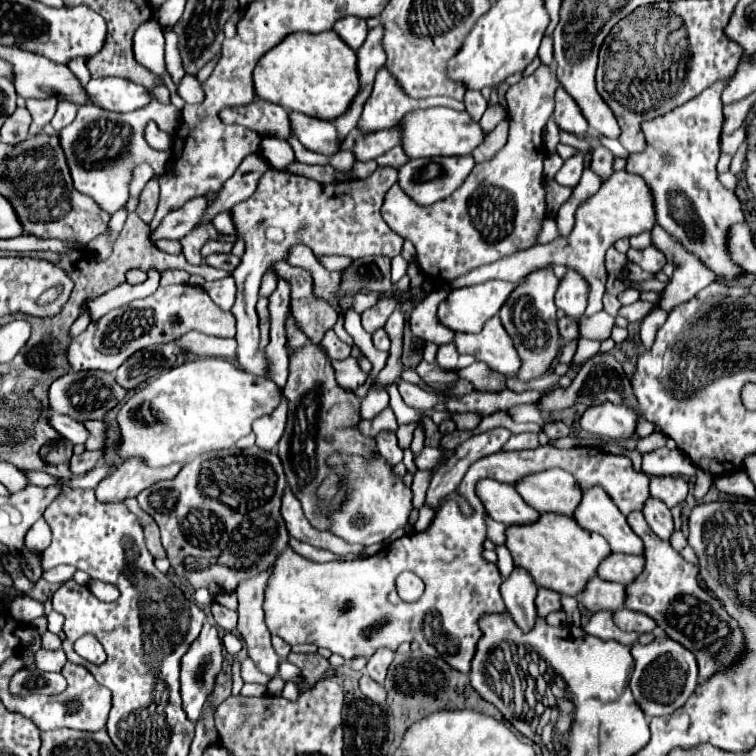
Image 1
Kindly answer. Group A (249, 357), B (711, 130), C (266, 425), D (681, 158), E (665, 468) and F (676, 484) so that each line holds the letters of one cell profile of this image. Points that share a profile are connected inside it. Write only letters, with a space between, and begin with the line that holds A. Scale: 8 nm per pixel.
A
B D
C
E
F

